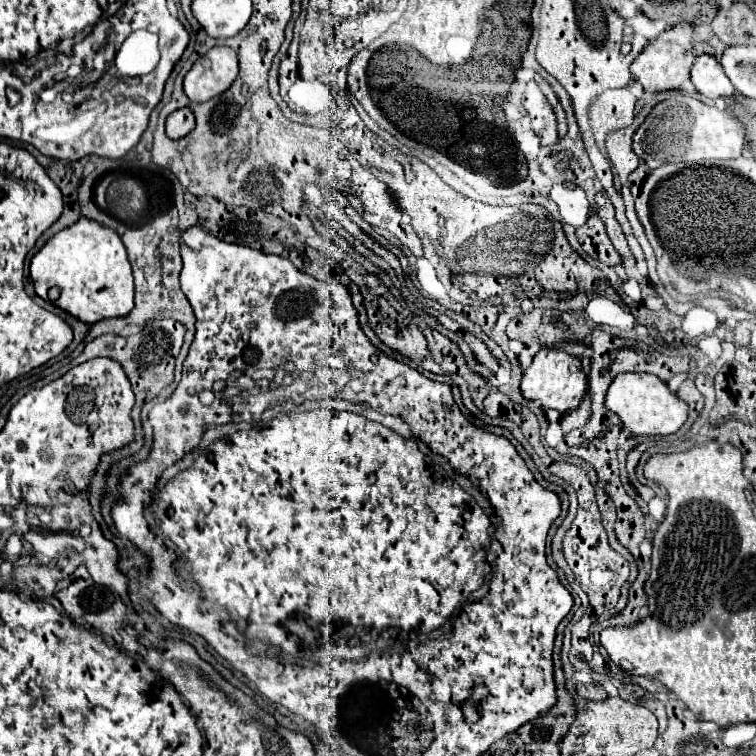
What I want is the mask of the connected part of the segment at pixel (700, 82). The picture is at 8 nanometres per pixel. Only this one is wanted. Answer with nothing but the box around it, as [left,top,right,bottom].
[691,55,733,99]

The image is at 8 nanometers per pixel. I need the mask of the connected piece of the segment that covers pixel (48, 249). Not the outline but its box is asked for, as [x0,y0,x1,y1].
[31,215,133,325]

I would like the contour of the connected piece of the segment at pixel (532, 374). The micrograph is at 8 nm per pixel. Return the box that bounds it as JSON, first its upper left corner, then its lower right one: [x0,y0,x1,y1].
[521,347,587,413]

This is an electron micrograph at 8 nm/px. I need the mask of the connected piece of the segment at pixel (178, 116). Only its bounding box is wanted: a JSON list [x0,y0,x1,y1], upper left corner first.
[167,109,195,139]

